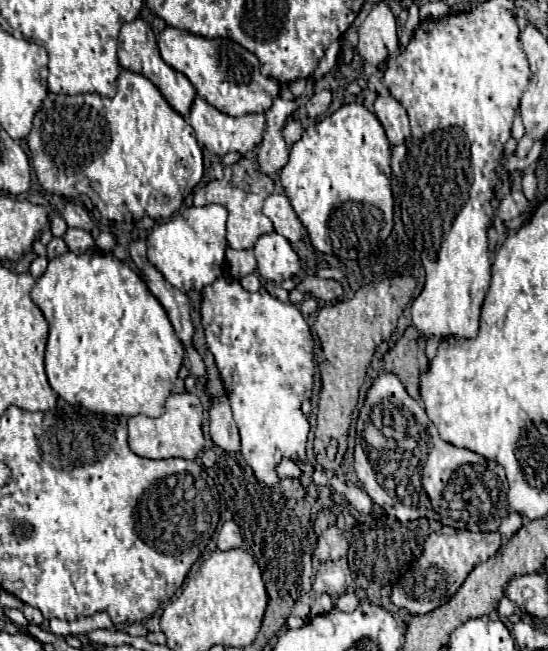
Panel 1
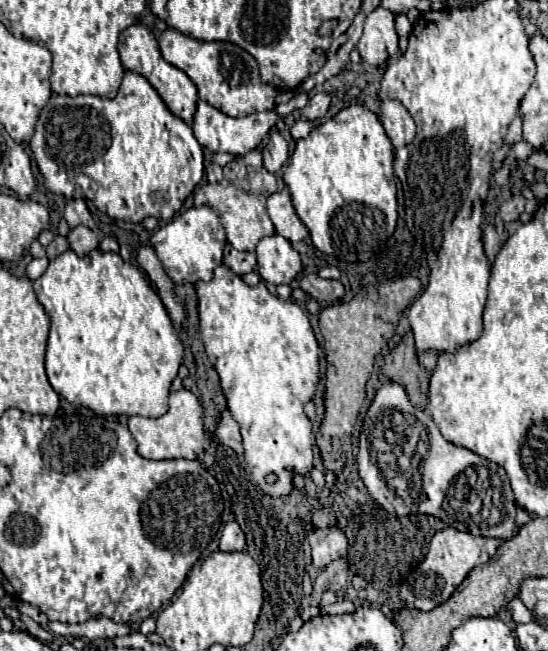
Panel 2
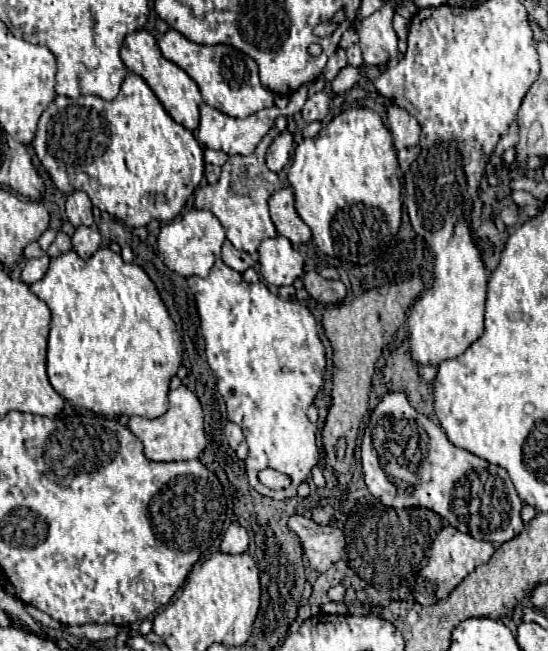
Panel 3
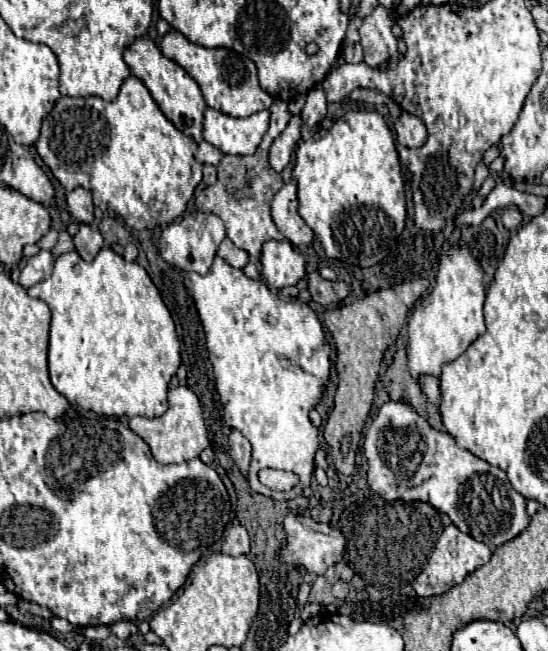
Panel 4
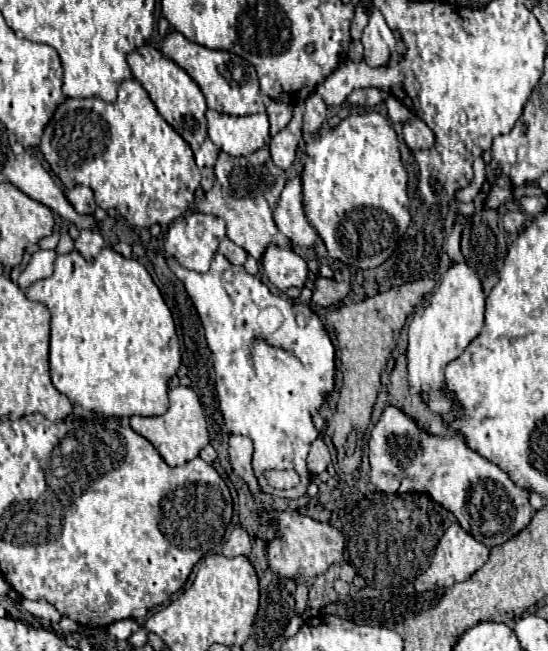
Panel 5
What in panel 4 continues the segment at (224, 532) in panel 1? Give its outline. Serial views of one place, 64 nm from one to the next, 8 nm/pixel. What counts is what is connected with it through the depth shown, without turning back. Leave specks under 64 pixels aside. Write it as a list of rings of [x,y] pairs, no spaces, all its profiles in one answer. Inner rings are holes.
[[[232,526],[224,544],[222,544],[222,552],[228,556],[240,556],[240,554],[248,554],[250,552],[250,538],[244,526]]]

